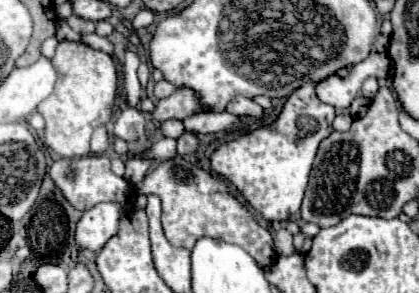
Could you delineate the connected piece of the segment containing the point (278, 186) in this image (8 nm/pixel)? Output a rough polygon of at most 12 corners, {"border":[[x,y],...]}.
{"border":[[315,82],[271,126],[223,142],[211,172],[265,222],[301,208],[335,110]]}

